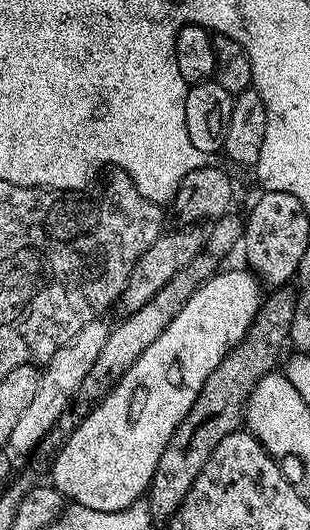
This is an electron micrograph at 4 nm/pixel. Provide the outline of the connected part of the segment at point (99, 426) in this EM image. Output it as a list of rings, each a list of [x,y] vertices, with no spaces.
[[[244,267],[227,269],[216,272],[206,283],[198,286],[178,315],[170,319],[166,331],[162,331],[162,335],[158,335],[158,339],[138,355],[135,363],[105,396],[85,412],[88,414],[60,446],[52,462],[50,481],[69,502],[82,509],[109,513],[129,509],[147,494],[166,443],[170,443],[174,431],[182,419],[186,419],[190,407],[194,407],[194,399],[198,399],[198,391],[202,391],[206,379],[210,379],[210,371],[214,371],[214,367],[218,367],[224,356],[244,338],[252,320],[260,314],[262,285],[256,274]]]

